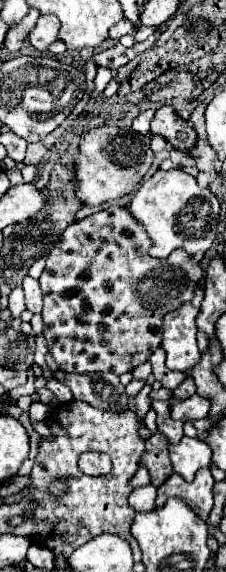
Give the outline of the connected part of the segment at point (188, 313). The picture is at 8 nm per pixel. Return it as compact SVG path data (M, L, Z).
M196 288L194 298L184 302L178 310L164 316L164 340L162 348L166 350L166 366L176 372L188 372L194 364L200 362L200 350L196 346L196 316L204 290Z

